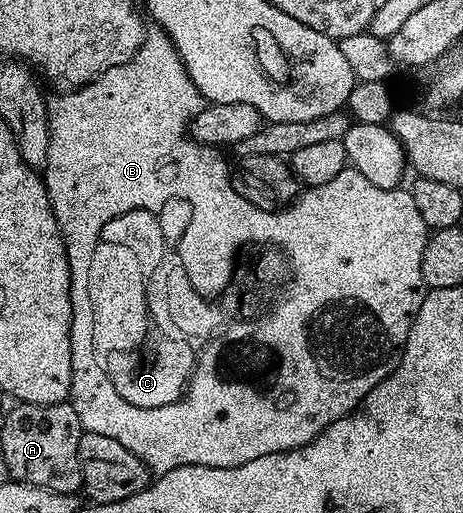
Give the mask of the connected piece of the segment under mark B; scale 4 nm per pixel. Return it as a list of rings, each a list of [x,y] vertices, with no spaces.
[[[153,29],[146,34],[145,42],[141,44],[141,48],[134,53],[131,58],[128,59],[123,65],[119,65],[118,67],[112,67],[111,69],[107,69],[98,77],[98,79],[94,79],[92,83],[88,83],[85,87],[79,87],[75,91],[67,91],[64,93],[57,93],[48,100],[49,105],[49,132],[51,133],[51,145],[47,149],[47,161],[45,162],[45,166],[43,168],[43,178],[45,180],[45,187],[49,191],[49,200],[51,201],[51,205],[53,206],[53,212],[55,213],[55,217],[57,218],[57,224],[59,225],[59,229],[61,230],[61,236],[63,237],[63,241],[65,242],[65,252],[67,253],[67,257],[70,261],[73,262],[73,268],[69,271],[75,271],[75,301],[71,301],[71,313],[77,313],[77,309],[81,307],[81,315],[87,315],[89,317],[89,301],[79,301],[81,297],[79,297],[79,281],[81,279],[85,279],[85,275],[81,277],[79,275],[79,241],[81,241],[81,245],[85,243],[83,239],[87,239],[87,245],[89,243],[93,243],[93,239],[96,239],[97,228],[100,223],[104,223],[107,217],[117,217],[122,215],[123,213],[127,213],[128,211],[152,211],[157,213],[160,207],[163,205],[165,201],[170,200],[171,198],[182,198],[191,203],[191,225],[188,226],[186,232],[183,233],[180,242],[176,244],[175,250],[178,251],[181,256],[179,256],[179,262],[183,269],[186,270],[187,277],[190,278],[190,281],[196,283],[197,287],[201,288],[201,291],[213,292],[217,291],[218,287],[221,287],[223,283],[228,279],[229,269],[231,266],[238,262],[239,257],[237,254],[240,253],[241,247],[245,247],[248,243],[267,243],[263,245],[272,245],[274,248],[280,249],[283,252],[284,258],[287,260],[288,266],[291,268],[291,273],[293,269],[293,279],[297,283],[293,283],[289,288],[287,286],[284,288],[283,294],[280,296],[278,301],[278,309],[275,315],[273,315],[270,319],[265,319],[265,322],[261,323],[250,323],[249,327],[255,327],[255,337],[259,337],[259,339],[267,339],[267,341],[271,341],[271,329],[277,329],[277,337],[283,337],[283,343],[285,343],[285,347],[287,347],[287,343],[303,343],[305,345],[305,363],[303,363],[303,355],[295,355],[295,359],[293,361],[299,361],[299,363],[293,363],[293,365],[299,365],[299,367],[295,367],[295,371],[289,371],[289,379],[285,379],[285,385],[281,383],[279,385],[279,389],[277,389],[277,393],[279,393],[279,397],[281,399],[275,399],[275,401],[279,401],[279,405],[271,405],[271,401],[273,399],[267,399],[267,397],[271,397],[271,395],[259,395],[259,399],[253,399],[253,401],[269,401],[269,405],[259,405],[259,409],[257,409],[257,413],[255,413],[255,417],[257,419],[245,419],[245,417],[249,417],[247,415],[247,411],[245,411],[245,401],[251,401],[251,399],[243,399],[243,397],[249,397],[249,387],[243,387],[243,385],[223,385],[221,387],[221,391],[219,393],[215,393],[215,391],[205,391],[205,405],[197,405],[199,401],[189,401],[189,399],[184,399],[185,403],[177,403],[174,406],[170,406],[169,404],[166,406],[165,410],[156,410],[155,408],[151,408],[150,410],[142,410],[141,408],[136,408],[135,405],[128,404],[127,401],[123,399],[118,394],[114,394],[113,392],[113,384],[108,379],[108,375],[105,372],[105,368],[103,366],[102,360],[92,355],[90,352],[90,348],[83,349],[83,343],[81,343],[81,319],[77,319],[77,315],[71,315],[71,389],[69,390],[69,399],[73,404],[73,408],[75,409],[75,413],[79,413],[79,421],[81,422],[82,428],[85,431],[94,431],[95,433],[103,433],[103,437],[115,437],[115,441],[119,441],[119,445],[127,445],[127,449],[131,449],[131,453],[135,453],[135,457],[139,457],[145,462],[145,466],[149,468],[150,472],[160,473],[162,471],[170,471],[171,469],[179,469],[183,465],[207,465],[208,467],[234,467],[235,465],[247,465],[247,461],[255,461],[255,457],[263,457],[264,455],[270,455],[271,453],[283,453],[284,451],[290,451],[291,449],[295,449],[296,447],[302,447],[303,445],[307,445],[312,441],[315,437],[319,437],[324,431],[329,428],[331,424],[335,421],[339,421],[344,417],[344,415],[350,415],[351,412],[355,410],[355,408],[362,403],[363,400],[367,397],[367,393],[371,393],[371,389],[375,389],[375,385],[379,385],[379,381],[383,381],[391,372],[396,369],[399,365],[399,361],[403,357],[403,349],[405,348],[405,342],[407,341],[407,337],[411,333],[411,325],[415,321],[415,313],[419,313],[419,305],[423,305],[423,301],[425,300],[427,294],[427,288],[425,282],[423,281],[423,249],[427,245],[427,241],[429,240],[429,236],[431,234],[428,225],[423,221],[423,217],[419,213],[418,207],[415,205],[415,201],[413,200],[413,192],[412,190],[402,189],[400,186],[391,188],[390,191],[387,189],[381,189],[380,187],[373,185],[371,181],[367,181],[366,177],[363,177],[363,173],[356,171],[354,169],[346,169],[339,173],[339,177],[333,178],[332,181],[327,181],[327,185],[319,185],[318,187],[310,187],[308,190],[304,192],[300,197],[292,200],[288,205],[282,206],[285,207],[282,211],[256,211],[255,208],[252,207],[251,204],[248,203],[247,200],[244,199],[243,196],[240,195],[239,192],[233,188],[233,183],[229,180],[229,167],[225,164],[225,159],[220,150],[216,147],[208,147],[207,145],[203,145],[202,143],[196,143],[193,138],[191,138],[187,132],[189,129],[189,123],[194,117],[201,112],[203,106],[203,98],[199,89],[196,88],[196,85],[192,83],[191,77],[188,75],[187,69],[184,67],[184,61],[180,59],[180,54],[177,52],[177,47],[174,45],[172,40],[169,38],[165,32],[160,29]]]

